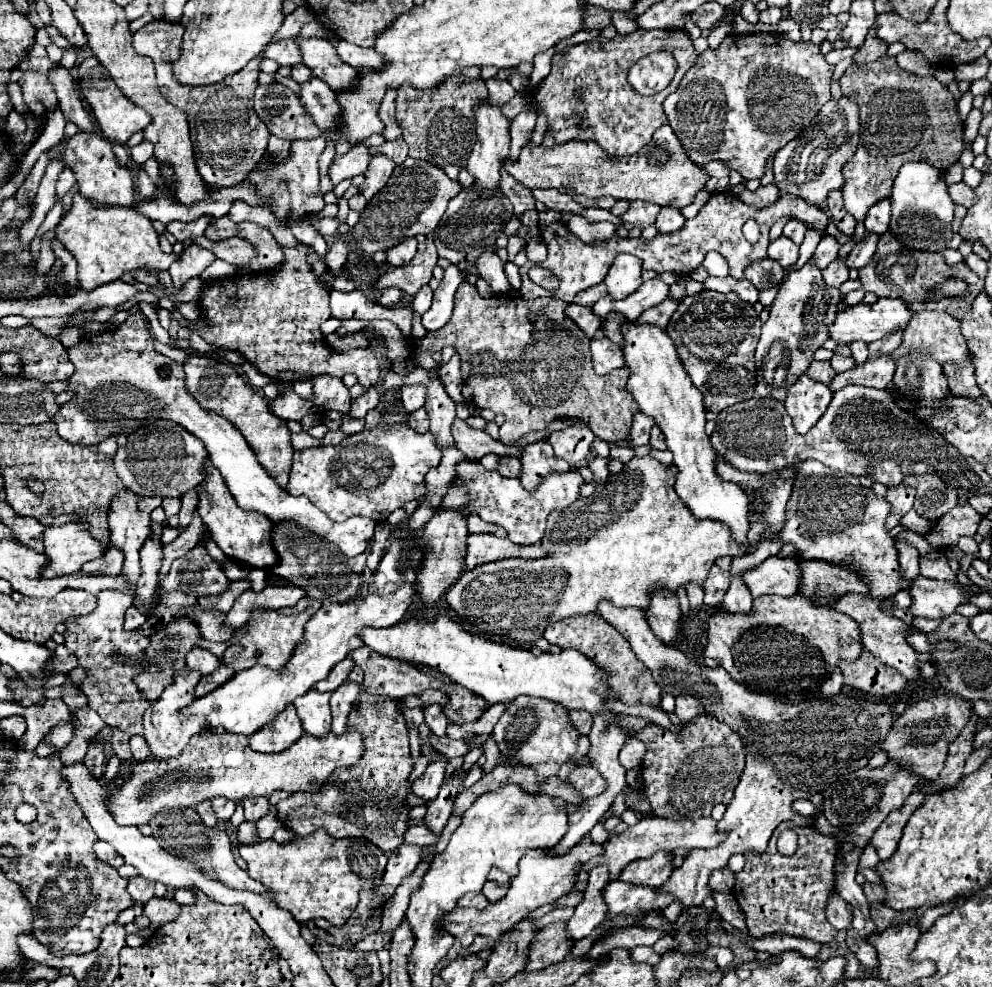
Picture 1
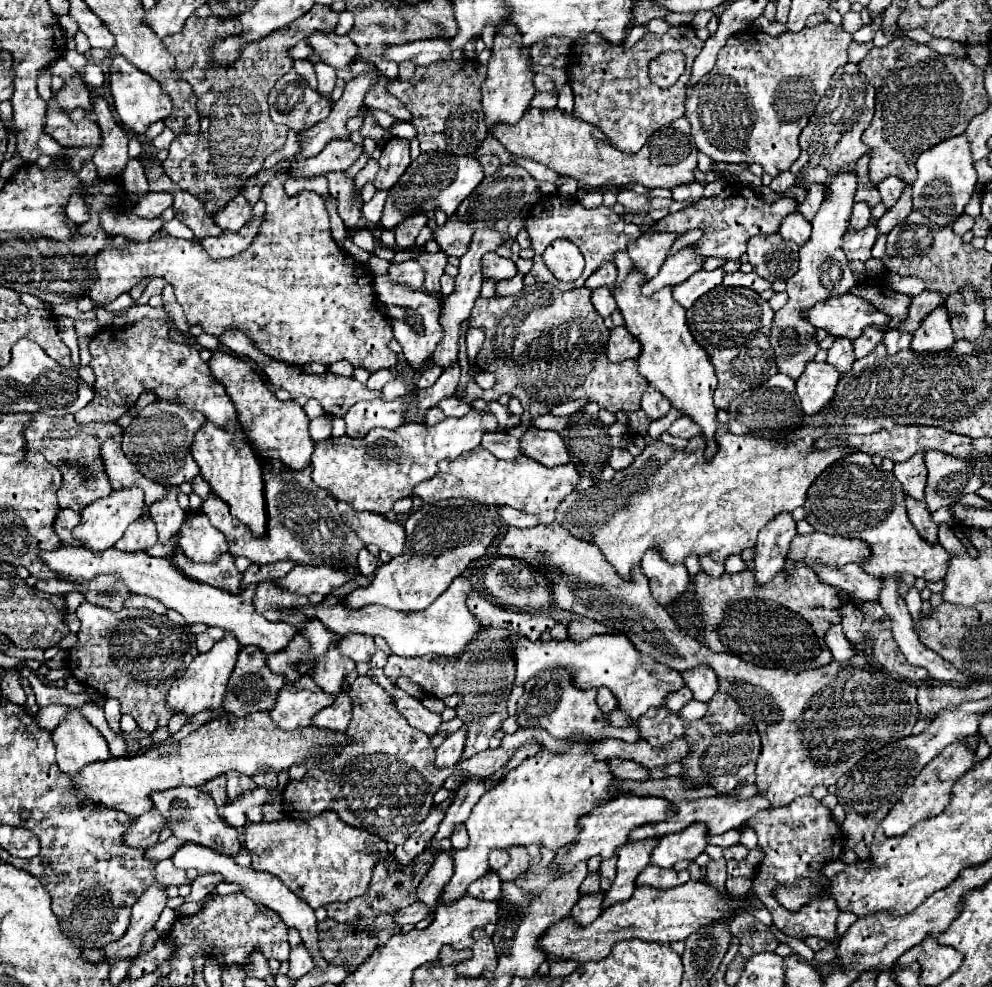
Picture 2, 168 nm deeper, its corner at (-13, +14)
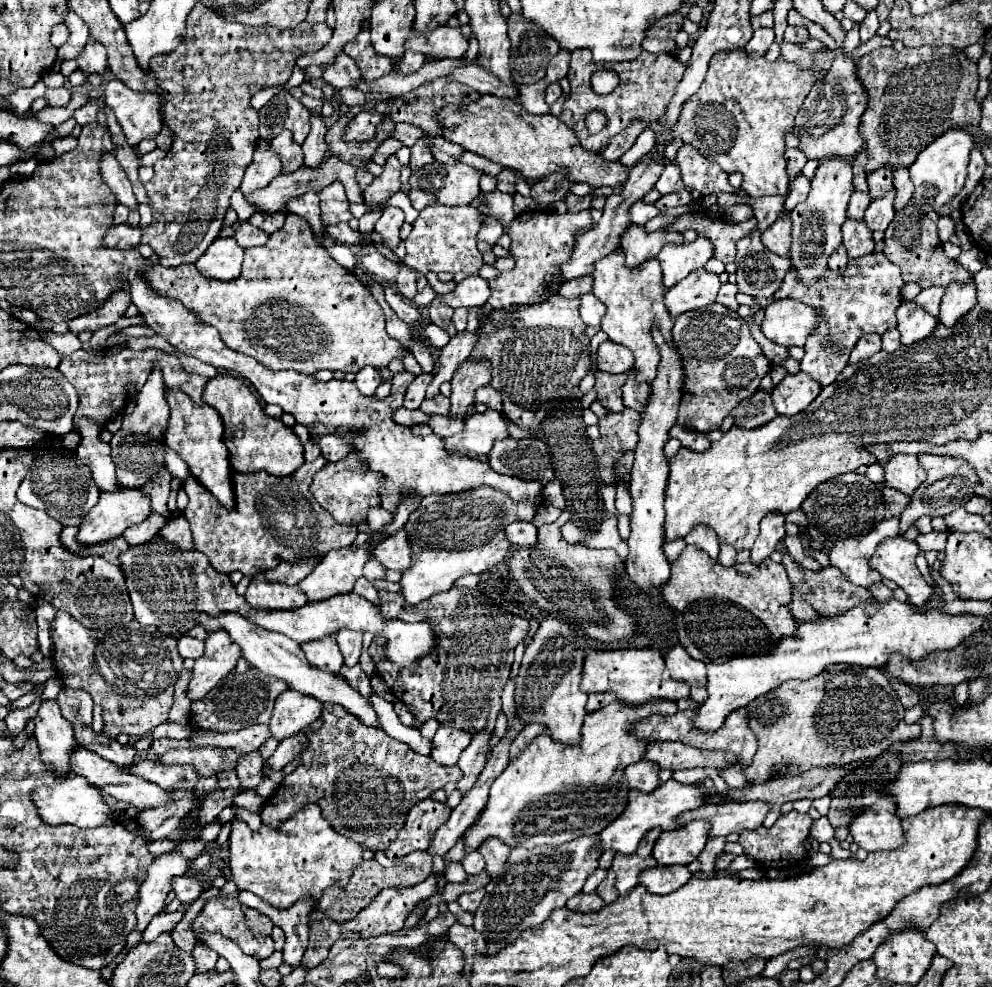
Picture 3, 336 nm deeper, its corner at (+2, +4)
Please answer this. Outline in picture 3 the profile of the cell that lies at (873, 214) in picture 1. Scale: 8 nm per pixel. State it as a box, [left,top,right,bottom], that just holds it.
[868,166,892,198]

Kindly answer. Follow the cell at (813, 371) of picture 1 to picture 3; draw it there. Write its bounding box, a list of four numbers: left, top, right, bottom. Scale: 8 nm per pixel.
[774,252,904,386]

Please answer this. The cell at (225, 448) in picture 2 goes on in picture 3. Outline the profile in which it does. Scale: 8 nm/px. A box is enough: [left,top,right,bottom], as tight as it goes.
[164,388,234,508]

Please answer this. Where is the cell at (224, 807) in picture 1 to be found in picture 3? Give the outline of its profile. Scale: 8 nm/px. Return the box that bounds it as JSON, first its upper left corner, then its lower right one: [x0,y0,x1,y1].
[216,770,240,788]

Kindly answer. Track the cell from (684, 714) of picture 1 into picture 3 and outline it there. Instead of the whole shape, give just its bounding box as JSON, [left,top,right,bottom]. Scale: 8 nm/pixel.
[666,644,708,704]

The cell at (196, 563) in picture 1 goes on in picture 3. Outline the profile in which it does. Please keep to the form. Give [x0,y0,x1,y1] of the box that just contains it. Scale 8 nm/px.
[160,514,192,550]

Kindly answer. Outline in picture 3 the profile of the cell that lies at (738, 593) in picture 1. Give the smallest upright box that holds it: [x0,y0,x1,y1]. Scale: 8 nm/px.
[750,514,784,564]

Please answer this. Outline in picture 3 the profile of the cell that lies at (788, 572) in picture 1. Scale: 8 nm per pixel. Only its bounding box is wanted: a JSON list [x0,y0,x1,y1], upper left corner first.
[830,516,898,588]

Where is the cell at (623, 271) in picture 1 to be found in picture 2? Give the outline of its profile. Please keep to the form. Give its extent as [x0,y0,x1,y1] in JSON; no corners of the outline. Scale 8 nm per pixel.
[627,232,675,280]

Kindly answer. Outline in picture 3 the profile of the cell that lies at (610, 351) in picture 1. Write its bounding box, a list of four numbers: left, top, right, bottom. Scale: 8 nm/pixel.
[598,340,634,374]

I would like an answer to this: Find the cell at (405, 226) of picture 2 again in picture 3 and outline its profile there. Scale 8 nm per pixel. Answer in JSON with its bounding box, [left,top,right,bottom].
[376,206,404,250]

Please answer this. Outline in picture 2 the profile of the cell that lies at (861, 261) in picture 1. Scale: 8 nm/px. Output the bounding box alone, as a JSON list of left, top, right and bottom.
[877,186,913,236]

